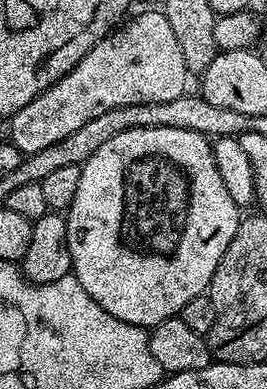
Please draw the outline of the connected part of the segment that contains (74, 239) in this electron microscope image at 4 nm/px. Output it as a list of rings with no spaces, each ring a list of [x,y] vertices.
[[[145,127],[113,135],[113,139],[109,139],[109,143],[101,143],[101,147],[97,147],[97,151],[93,151],[91,158],[81,167],[81,183],[77,186],[77,195],[73,195],[73,203],[65,210],[71,273],[79,280],[81,287],[89,291],[92,299],[101,303],[105,311],[109,311],[109,315],[125,323],[153,327],[165,319],[179,316],[181,307],[185,307],[189,299],[210,290],[213,271],[217,271],[217,263],[221,263],[225,247],[233,243],[233,235],[237,235],[241,220],[241,206],[233,203],[233,195],[229,195],[229,187],[225,187],[225,179],[221,179],[221,171],[217,171],[211,147],[212,142],[197,131],[181,131],[181,127]]]

